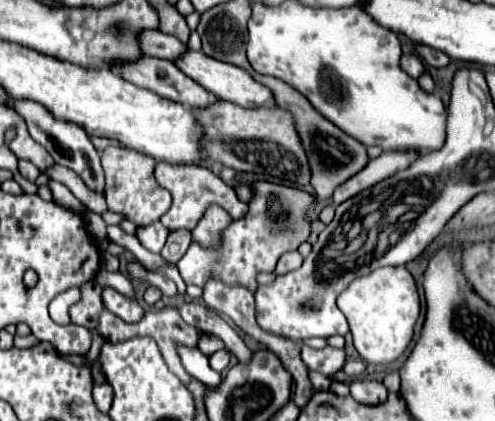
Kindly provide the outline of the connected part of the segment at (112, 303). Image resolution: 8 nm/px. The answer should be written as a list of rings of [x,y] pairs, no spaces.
[[[104,287],[102,303],[104,303],[106,311],[118,315],[122,321],[138,321],[144,315],[142,307],[136,301],[130,301],[128,297],[120,295],[118,291],[114,291],[110,287]]]

